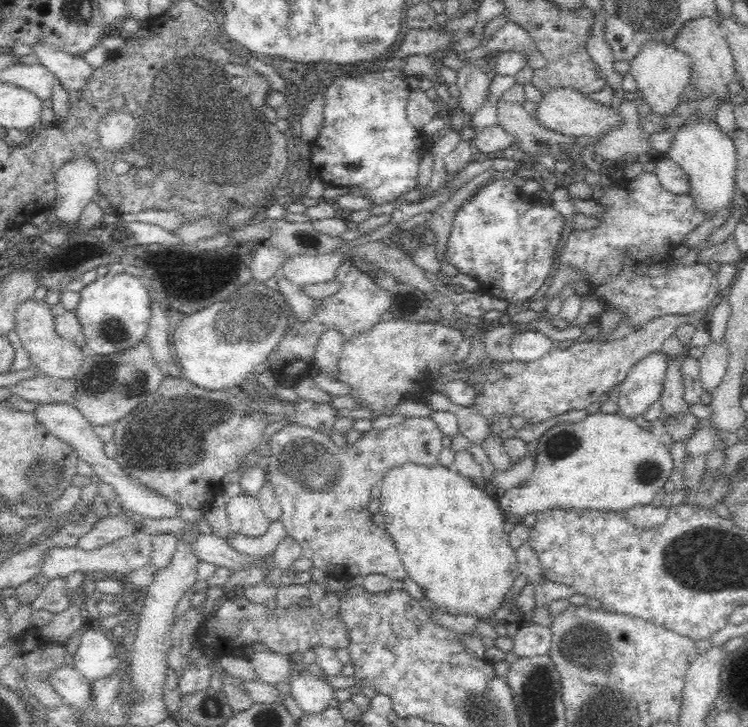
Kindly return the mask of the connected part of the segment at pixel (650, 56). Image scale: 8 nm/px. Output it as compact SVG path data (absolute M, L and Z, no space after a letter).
M648 44L632 62L630 74L636 80L638 92L644 94L644 110L656 116L670 116L680 104L684 88L690 84L690 60L676 48L666 48L660 44Z

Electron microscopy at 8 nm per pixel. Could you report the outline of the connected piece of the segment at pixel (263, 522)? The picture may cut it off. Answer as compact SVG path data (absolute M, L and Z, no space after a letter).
M238 494L238 496L228 496L226 504L226 514L232 524L232 528L238 534L244 536L262 536L272 522L268 522L266 514L262 512L258 496L248 496L248 494Z

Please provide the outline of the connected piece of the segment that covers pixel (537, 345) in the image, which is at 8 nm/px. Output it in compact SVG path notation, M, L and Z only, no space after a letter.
M526 330L522 334L516 334L512 338L512 354L514 362L534 362L550 354L552 348L552 338L546 336L540 330Z

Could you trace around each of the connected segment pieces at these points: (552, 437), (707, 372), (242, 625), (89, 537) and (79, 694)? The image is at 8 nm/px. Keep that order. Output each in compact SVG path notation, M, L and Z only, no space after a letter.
M588 414L576 422L560 422L550 426L536 440L536 466L528 480L516 488L502 490L498 506L506 518L542 514L548 510L628 510L636 504L650 504L656 496L662 496L662 486L672 476L674 460L670 450L660 444L658 432L642 430L632 418L618 414Z
M724 334L720 340L708 340L708 344L704 346L702 358L698 358L702 390L706 394L714 394L716 388L722 384L728 364L730 364L728 336Z
M328 592L326 598L318 606L290 606L290 608L268 608L266 604L254 604L246 596L240 598L224 598L212 614L206 616L204 624L192 634L198 650L212 650L220 660L224 656L234 656L244 652L252 644L266 644L268 652L280 656L304 654L308 650L316 650L318 646L332 648L334 652L350 646L350 634L342 620L340 596Z
M118 512L110 514L108 518L102 518L96 522L96 526L92 530L88 530L84 536L78 538L76 548L84 548L84 550L94 550L98 544L106 544L118 536L124 536L128 532L132 532L136 526L128 524L124 520L124 516L120 516Z
M62 664L60 668L54 668L52 672L48 672L46 680L62 696L62 700L72 706L72 710L88 706L88 702L90 702L90 696L88 696L90 682L84 680L76 672L76 668L72 668L68 664Z

